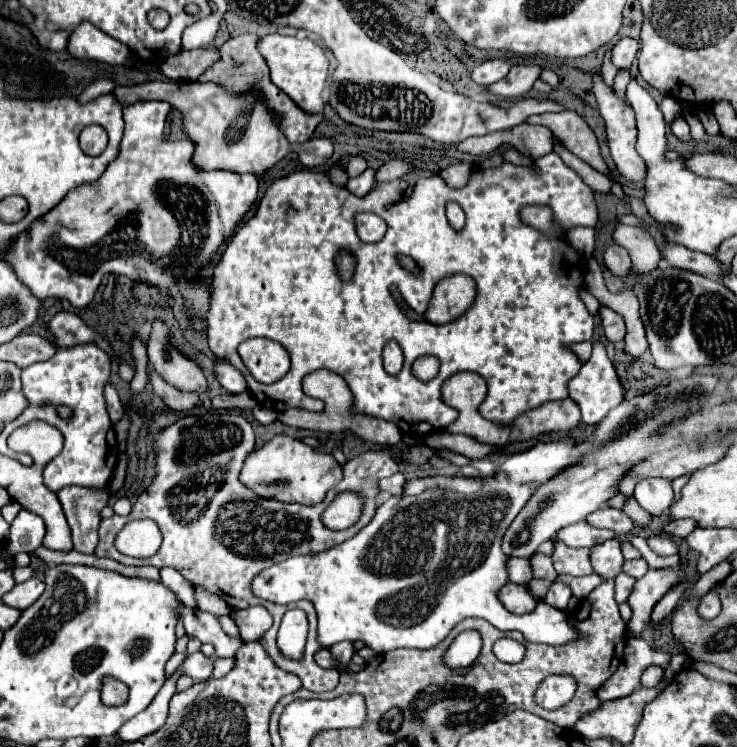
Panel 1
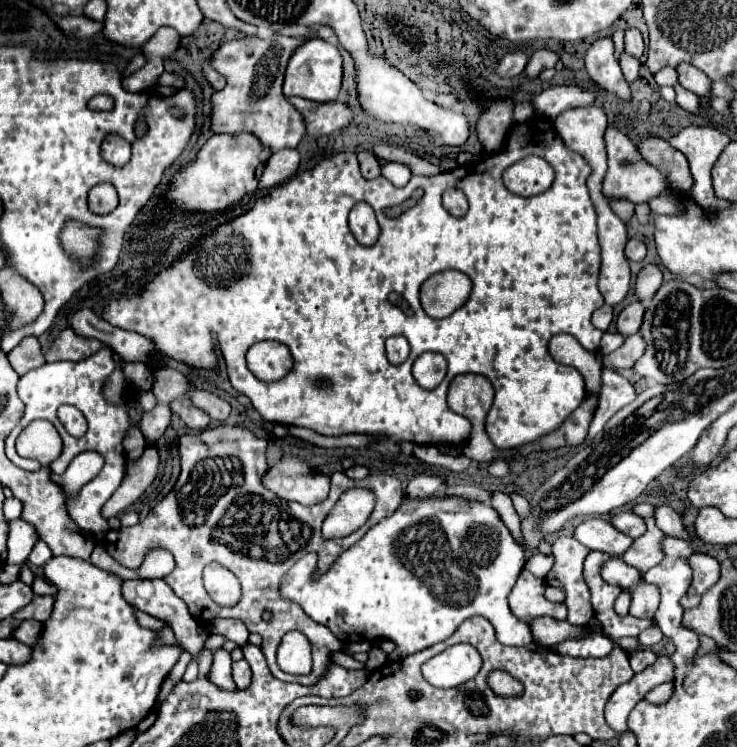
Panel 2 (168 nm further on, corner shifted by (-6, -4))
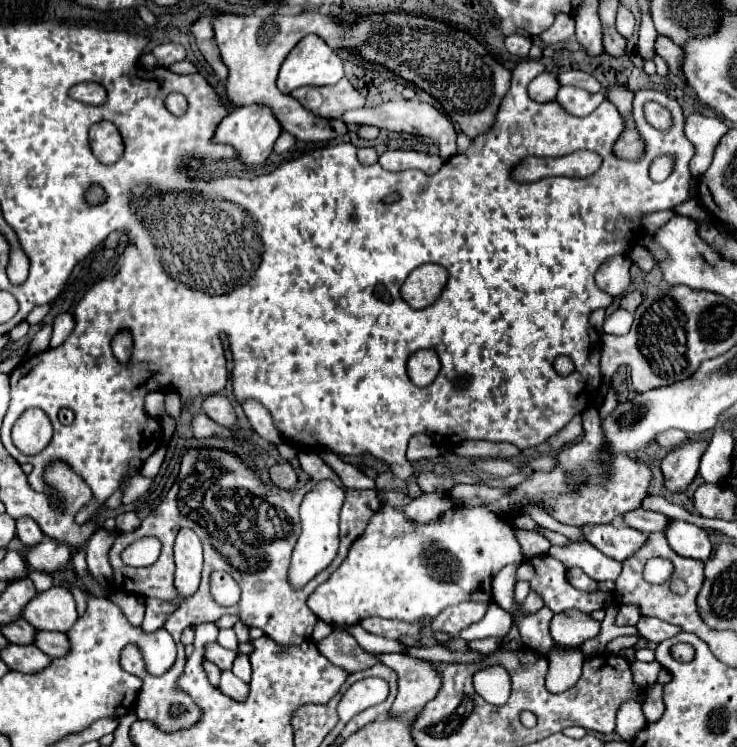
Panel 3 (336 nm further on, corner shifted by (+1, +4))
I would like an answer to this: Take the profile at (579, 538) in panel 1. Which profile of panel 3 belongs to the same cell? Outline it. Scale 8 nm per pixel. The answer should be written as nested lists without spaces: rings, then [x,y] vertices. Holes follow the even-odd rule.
[[[594,524],[584,530],[584,538],[592,542],[600,552],[606,556],[612,556],[614,560],[626,560],[644,544],[646,534],[638,532],[628,526],[616,526],[616,524]]]

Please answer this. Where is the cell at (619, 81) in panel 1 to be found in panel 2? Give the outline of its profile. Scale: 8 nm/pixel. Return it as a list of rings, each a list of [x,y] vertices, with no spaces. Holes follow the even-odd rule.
[[[625,52],[619,56],[619,64],[621,64],[621,70],[623,70],[623,76],[627,82],[635,80],[637,78],[637,70],[639,70],[639,58],[635,56],[627,56]]]

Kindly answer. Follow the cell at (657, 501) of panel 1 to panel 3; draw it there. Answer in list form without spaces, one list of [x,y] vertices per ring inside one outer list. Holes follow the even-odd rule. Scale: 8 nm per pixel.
[[[668,520],[664,536],[668,538],[670,548],[680,556],[708,560],[708,556],[712,554],[712,544],[708,540],[708,534],[690,522]]]

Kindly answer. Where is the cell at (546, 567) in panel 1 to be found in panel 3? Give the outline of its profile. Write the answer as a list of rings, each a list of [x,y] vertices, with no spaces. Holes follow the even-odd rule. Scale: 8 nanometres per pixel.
[[[538,528],[536,532],[540,536],[544,536],[544,538],[548,538],[552,545],[564,546],[568,542],[568,539],[564,535],[548,530],[548,528]]]

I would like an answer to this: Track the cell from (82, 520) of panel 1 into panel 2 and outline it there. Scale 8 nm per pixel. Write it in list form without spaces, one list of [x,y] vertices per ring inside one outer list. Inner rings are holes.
[[[97,452],[79,454],[63,475],[52,473],[51,480],[63,486],[67,492],[77,492],[85,482],[89,482],[103,468],[103,458]]]

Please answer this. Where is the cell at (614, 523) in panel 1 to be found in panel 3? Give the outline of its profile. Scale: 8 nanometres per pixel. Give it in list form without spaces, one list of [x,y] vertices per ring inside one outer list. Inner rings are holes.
[[[638,508],[638,510],[626,512],[622,516],[622,522],[626,526],[632,526],[634,530],[648,534],[648,532],[664,532],[668,518],[664,514],[656,514],[656,512],[648,512],[644,508]]]

